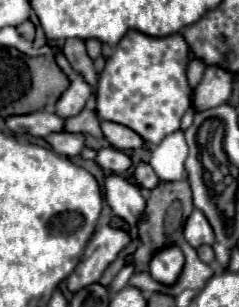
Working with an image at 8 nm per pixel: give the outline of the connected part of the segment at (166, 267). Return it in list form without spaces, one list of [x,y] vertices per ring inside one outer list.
[[[172,245],[172,249],[160,249],[160,253],[156,253],[156,257],[152,257],[152,261],[148,263],[150,275],[164,283],[164,285],[172,285],[184,265],[184,255],[180,251],[180,247]]]

